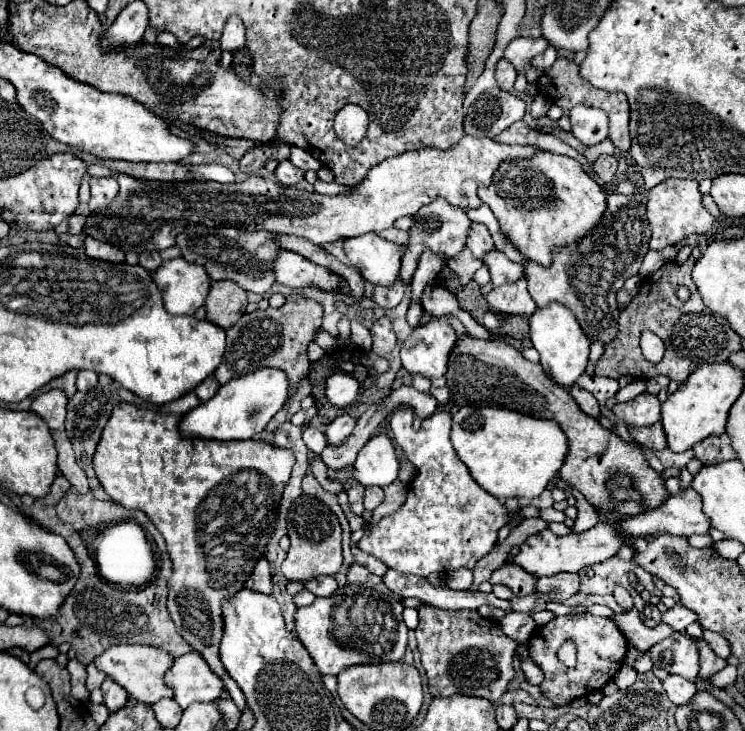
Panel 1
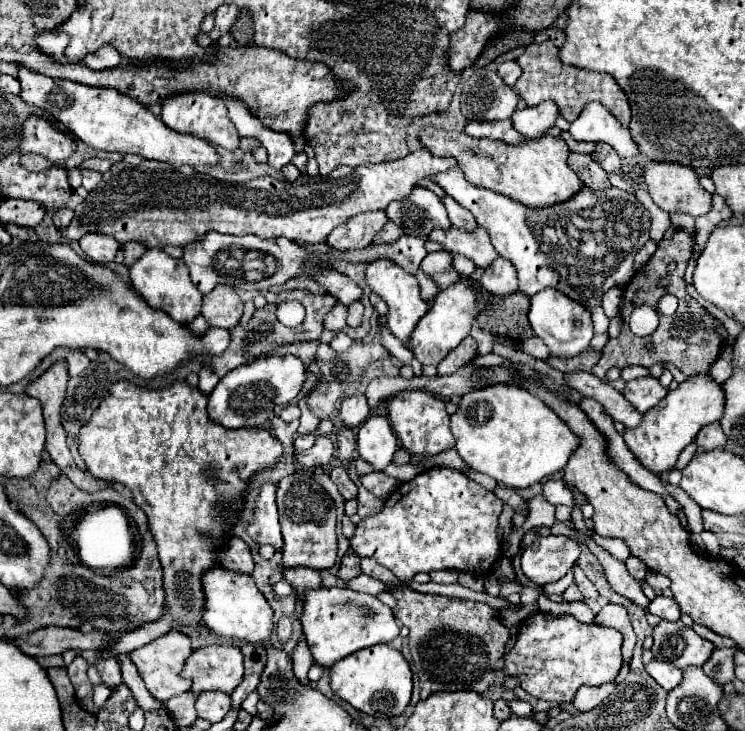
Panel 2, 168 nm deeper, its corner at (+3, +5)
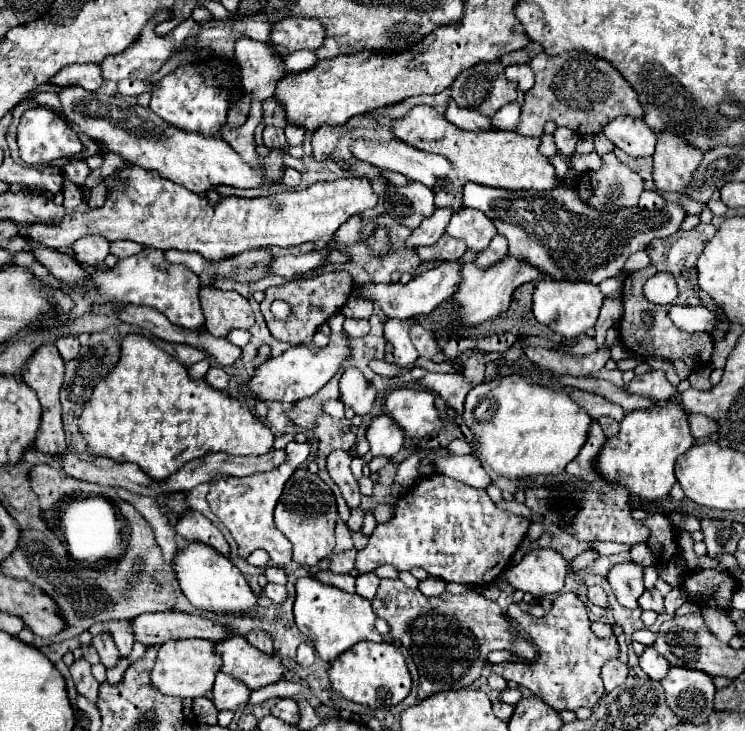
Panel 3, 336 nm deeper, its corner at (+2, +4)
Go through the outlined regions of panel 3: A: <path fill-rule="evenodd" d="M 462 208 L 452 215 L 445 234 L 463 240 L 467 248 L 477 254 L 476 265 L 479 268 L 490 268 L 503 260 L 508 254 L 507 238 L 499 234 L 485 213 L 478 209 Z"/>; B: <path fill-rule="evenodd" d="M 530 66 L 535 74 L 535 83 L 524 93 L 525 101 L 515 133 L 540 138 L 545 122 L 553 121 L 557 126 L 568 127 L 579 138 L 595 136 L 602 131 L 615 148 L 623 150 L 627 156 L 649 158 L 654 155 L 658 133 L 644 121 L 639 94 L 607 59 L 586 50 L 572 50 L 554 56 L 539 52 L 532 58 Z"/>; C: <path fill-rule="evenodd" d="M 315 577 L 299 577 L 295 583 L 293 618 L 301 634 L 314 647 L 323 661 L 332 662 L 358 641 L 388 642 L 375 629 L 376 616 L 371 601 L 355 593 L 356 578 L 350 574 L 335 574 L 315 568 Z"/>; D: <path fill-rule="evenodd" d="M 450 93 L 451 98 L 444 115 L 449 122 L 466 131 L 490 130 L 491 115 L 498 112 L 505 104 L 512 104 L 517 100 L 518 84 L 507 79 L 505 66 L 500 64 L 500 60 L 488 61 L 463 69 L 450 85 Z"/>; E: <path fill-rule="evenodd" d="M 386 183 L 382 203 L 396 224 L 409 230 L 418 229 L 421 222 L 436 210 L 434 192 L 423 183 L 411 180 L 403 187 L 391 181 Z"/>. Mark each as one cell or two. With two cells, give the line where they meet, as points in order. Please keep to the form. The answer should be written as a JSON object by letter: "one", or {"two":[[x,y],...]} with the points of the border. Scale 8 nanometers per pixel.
{"A":{"two":[[498,232],[487,244],[477,254]]},"B":{"two":[[643,118],[629,115],[616,116],[600,130]]},"C":{"two":[[313,577],[334,586],[354,593]]},"D":{"two":[[451,98],[460,106],[475,110],[489,118]]},"E":"one"}

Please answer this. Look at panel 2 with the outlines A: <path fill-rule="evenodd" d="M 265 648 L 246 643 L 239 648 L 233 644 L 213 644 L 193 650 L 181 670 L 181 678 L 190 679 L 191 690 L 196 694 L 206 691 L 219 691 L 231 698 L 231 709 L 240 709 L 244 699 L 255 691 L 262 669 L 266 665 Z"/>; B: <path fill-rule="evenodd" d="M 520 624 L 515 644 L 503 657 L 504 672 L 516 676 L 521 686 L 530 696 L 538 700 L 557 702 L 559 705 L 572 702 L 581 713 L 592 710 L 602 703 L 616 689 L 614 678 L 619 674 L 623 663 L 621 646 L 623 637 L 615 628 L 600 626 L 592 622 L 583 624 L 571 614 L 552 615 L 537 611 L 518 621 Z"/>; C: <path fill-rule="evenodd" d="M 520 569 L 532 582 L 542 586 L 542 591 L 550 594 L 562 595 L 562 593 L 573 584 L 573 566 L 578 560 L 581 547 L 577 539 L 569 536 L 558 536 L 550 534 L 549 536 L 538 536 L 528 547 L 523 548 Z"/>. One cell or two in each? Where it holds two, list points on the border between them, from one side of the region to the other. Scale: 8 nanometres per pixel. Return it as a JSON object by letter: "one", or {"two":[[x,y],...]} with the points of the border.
{"A":{"two":[[241,648],[243,674],[229,694]]},"B":{"two":[[613,681],[607,681],[594,686],[582,685],[573,695],[572,701]]},"C":{"two":[[571,570],[556,581],[548,582],[542,587]]}}

